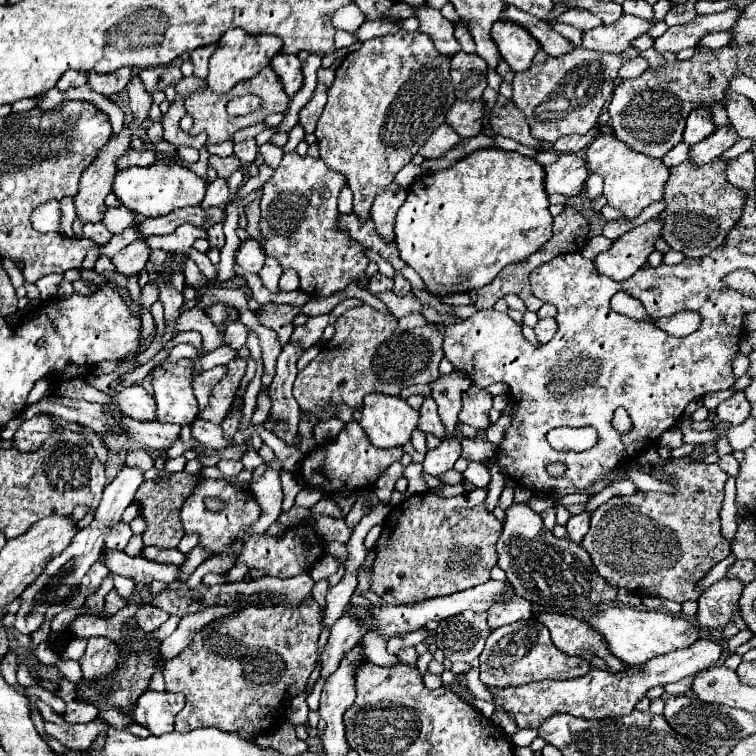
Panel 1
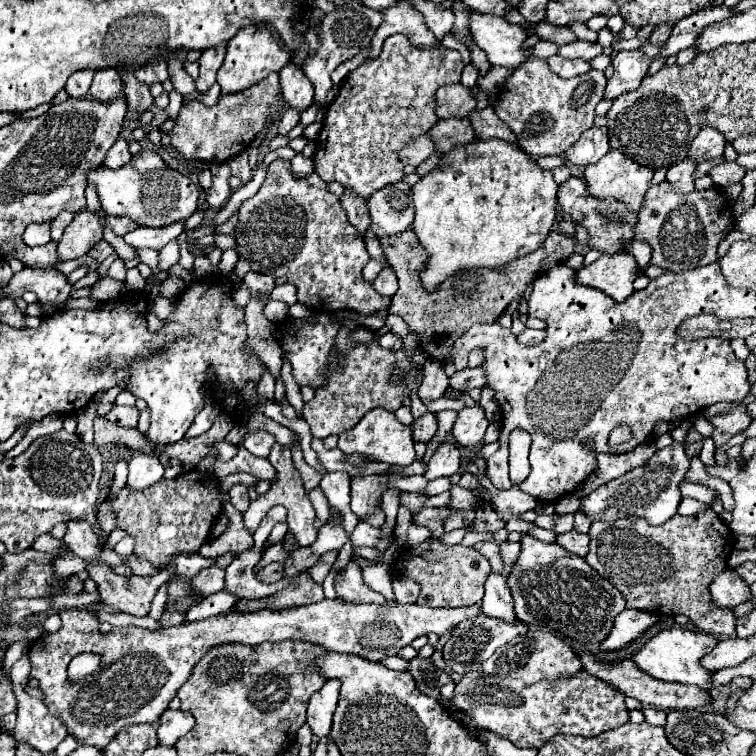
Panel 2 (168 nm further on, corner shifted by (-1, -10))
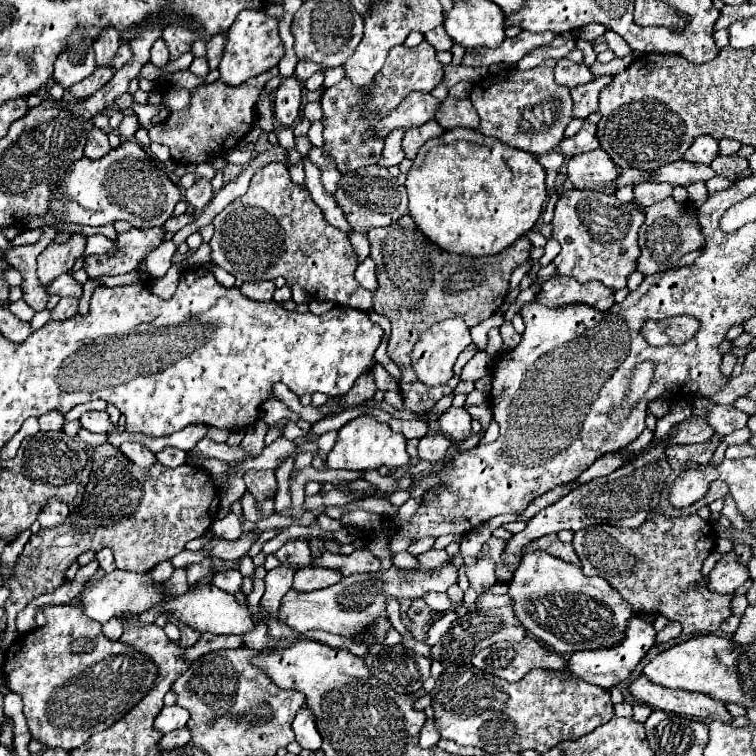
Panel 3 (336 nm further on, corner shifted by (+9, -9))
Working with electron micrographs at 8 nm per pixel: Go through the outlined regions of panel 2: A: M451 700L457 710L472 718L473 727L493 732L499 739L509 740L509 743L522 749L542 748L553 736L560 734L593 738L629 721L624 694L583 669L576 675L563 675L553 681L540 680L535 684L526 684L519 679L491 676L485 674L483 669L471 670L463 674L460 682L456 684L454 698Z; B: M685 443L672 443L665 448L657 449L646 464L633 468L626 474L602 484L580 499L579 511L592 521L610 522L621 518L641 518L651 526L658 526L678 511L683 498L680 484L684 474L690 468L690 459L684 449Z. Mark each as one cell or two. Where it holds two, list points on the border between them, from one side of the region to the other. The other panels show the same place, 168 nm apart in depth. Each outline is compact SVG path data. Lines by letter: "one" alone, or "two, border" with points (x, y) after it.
A: one
B: one

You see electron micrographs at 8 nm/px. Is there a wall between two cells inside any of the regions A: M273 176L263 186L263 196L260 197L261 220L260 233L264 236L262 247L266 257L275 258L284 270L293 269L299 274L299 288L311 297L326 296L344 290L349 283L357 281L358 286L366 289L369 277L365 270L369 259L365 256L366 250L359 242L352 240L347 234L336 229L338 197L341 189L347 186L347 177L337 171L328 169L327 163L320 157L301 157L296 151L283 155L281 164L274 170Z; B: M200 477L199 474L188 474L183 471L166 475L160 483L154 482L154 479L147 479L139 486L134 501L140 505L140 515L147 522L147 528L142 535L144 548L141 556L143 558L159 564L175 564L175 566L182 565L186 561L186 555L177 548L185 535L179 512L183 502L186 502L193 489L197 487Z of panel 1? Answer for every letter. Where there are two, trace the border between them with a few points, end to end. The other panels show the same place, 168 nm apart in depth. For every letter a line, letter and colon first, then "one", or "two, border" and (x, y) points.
A: one
B: two, border (144, 547), (155, 545), (165, 548), (176, 548)

